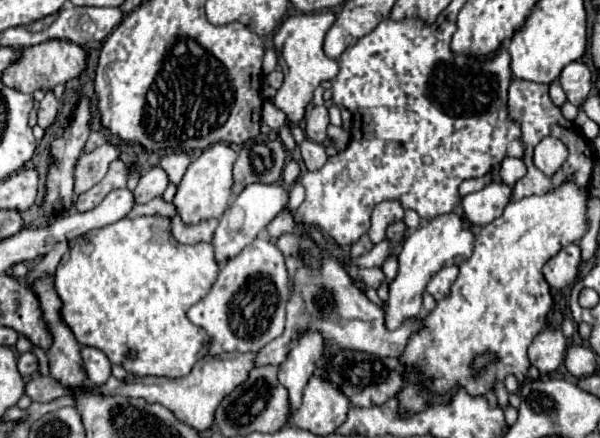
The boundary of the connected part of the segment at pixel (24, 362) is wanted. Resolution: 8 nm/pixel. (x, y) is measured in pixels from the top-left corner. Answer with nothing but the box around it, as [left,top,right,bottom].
[18,353,38,377]

